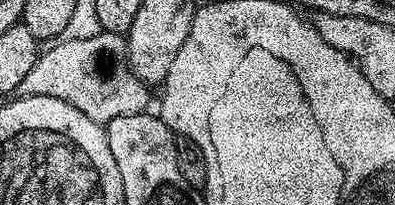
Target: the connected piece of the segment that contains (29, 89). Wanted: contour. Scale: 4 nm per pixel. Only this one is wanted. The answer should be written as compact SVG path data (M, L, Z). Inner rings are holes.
M102 31L87 41L57 41L38 54L35 65L17 87L16 94L59 97L79 109L91 121L107 124L115 117L131 117L142 114L149 103L150 88L130 71L125 58L125 39L122 36Z

